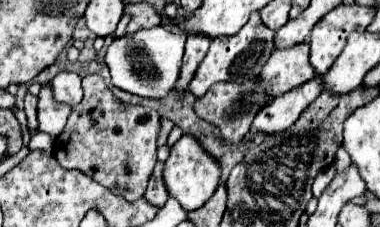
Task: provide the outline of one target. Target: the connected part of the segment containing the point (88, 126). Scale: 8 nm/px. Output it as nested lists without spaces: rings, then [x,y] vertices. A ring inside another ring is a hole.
[[[90,73],[82,79],[84,97],[72,107],[64,133],[56,139],[56,159],[66,169],[80,169],[100,181],[100,185],[122,195],[126,201],[144,197],[148,179],[158,161],[156,139],[160,133],[160,115],[142,105],[120,101],[104,83],[104,77]]]

